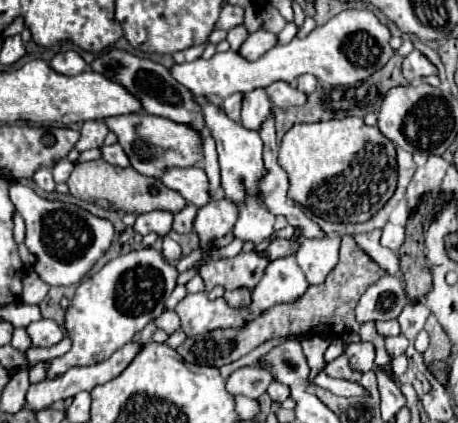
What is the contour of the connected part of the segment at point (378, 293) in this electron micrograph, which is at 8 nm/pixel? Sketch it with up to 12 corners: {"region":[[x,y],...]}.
{"region":[[382,276],[362,294],[356,322],[398,318],[400,280]]}

